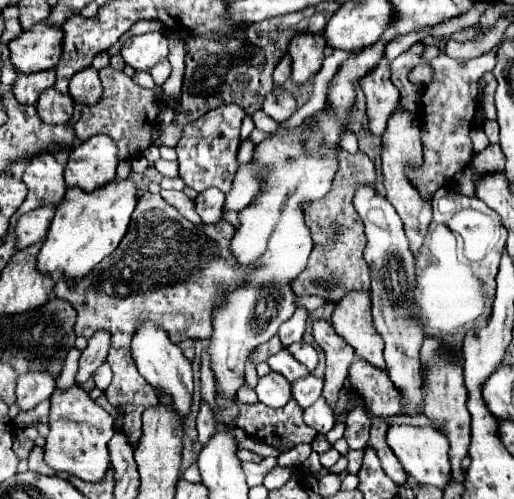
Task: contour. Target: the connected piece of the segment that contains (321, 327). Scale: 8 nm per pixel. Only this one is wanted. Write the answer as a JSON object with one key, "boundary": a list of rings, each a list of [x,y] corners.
{"boundary":[[[314,319],[312,323],[312,337],[318,347],[326,353],[326,375],[324,375],[324,397],[334,407],[338,401],[338,393],[346,383],[348,369],[354,361],[354,349],[334,331],[330,323],[324,319]]]}

